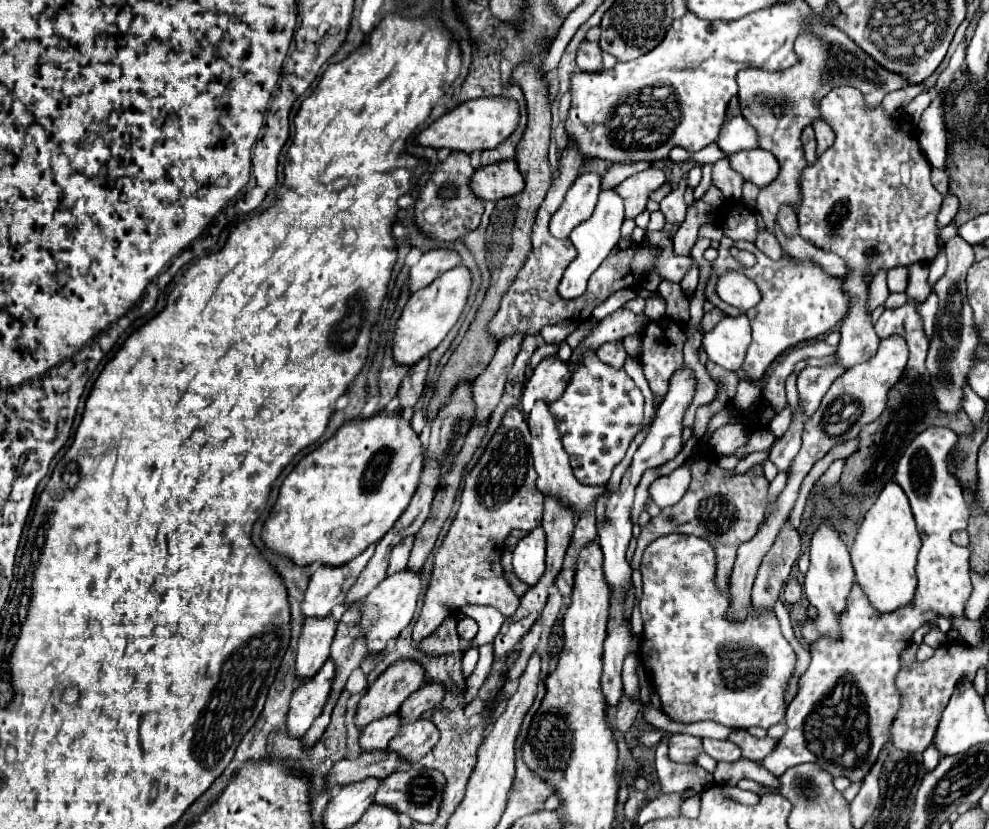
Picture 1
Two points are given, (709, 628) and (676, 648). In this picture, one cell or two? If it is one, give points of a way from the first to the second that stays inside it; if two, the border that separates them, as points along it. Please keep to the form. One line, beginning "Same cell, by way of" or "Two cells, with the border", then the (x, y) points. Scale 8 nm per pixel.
Same cell, by way of (701, 633), (683, 630)

